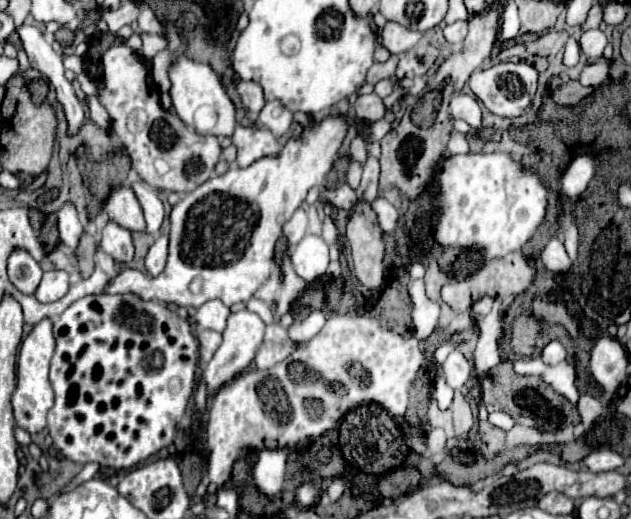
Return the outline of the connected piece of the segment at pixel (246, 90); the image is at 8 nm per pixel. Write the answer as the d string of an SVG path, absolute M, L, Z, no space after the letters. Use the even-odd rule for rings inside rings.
M238 80L236 82L236 90L242 96L242 104L246 110L250 110L252 114L258 114L264 106L264 96L262 96L262 88L256 82L246 82L246 80Z

